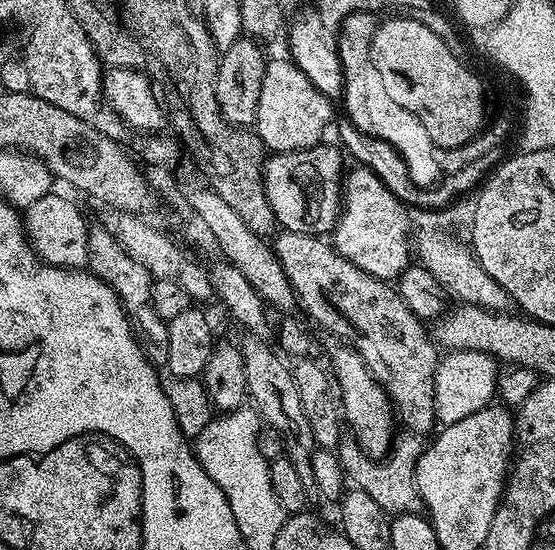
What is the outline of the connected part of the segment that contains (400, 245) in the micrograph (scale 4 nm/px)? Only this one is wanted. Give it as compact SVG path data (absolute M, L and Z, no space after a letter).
M357 164L354 167L354 170L350 174L348 171L343 178L343 209L331 231L331 245L338 254L351 260L351 264L363 268L363 272L382 280L396 280L411 264L409 218L404 214L406 211L401 201L382 184L379 176L372 174L368 166Z

